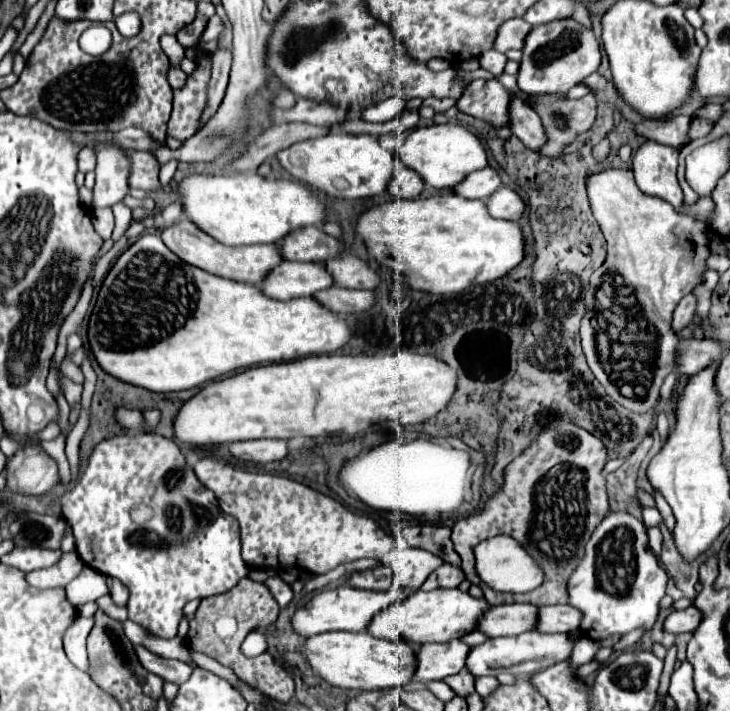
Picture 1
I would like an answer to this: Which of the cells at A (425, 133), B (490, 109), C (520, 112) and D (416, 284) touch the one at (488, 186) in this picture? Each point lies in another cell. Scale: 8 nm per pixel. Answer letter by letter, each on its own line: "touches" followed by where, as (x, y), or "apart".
A: touches (469, 175)
B: apart
C: apart
D: touches (470, 198)

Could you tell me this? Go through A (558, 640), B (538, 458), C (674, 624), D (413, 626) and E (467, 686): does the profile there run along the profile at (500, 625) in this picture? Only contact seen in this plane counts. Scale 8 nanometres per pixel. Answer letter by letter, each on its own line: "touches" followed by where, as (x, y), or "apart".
A: touches (510, 635)
B: touches (515, 602)
C: apart
D: touches (480, 618)
E: apart

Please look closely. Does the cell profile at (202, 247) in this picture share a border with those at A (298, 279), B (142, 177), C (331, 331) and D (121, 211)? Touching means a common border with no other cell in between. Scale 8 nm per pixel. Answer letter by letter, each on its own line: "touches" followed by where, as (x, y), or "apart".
A: touches (269, 273)
B: apart
C: touches (198, 266)
D: apart

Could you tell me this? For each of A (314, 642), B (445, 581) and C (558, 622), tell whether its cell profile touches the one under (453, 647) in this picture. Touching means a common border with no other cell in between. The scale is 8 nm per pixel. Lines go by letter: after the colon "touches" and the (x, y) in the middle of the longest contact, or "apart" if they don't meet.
A: touches (415, 659)
B: apart
C: apart

